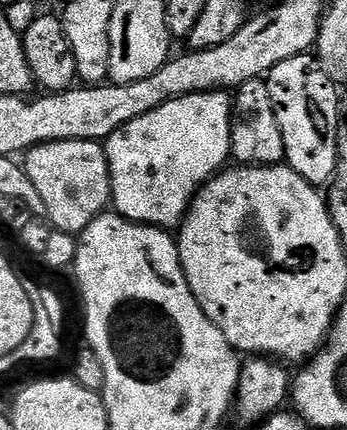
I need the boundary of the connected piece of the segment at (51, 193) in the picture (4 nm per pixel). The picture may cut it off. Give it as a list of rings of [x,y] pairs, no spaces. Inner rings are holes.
[[[52,141],[30,148],[24,155],[28,181],[36,185],[40,201],[46,206],[45,218],[56,231],[67,231],[77,236],[86,231],[98,219],[105,207],[111,206],[110,166],[106,148],[101,142]]]

